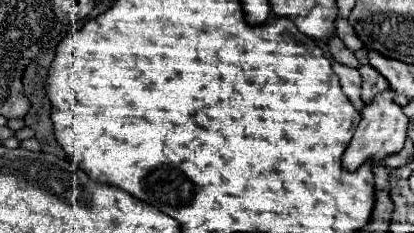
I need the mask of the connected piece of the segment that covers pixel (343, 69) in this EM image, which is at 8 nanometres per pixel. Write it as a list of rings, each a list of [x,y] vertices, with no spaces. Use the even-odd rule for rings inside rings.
[[[333,63],[333,71],[341,81],[343,93],[349,97],[349,101],[355,105],[355,109],[363,107],[363,101],[359,97],[359,87],[361,87],[361,75],[355,67],[347,67],[343,63]]]

